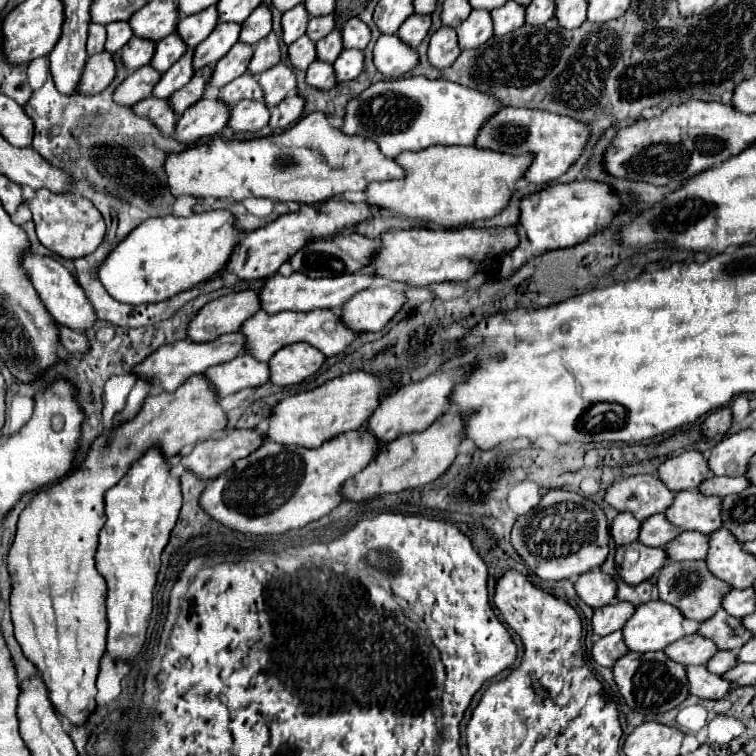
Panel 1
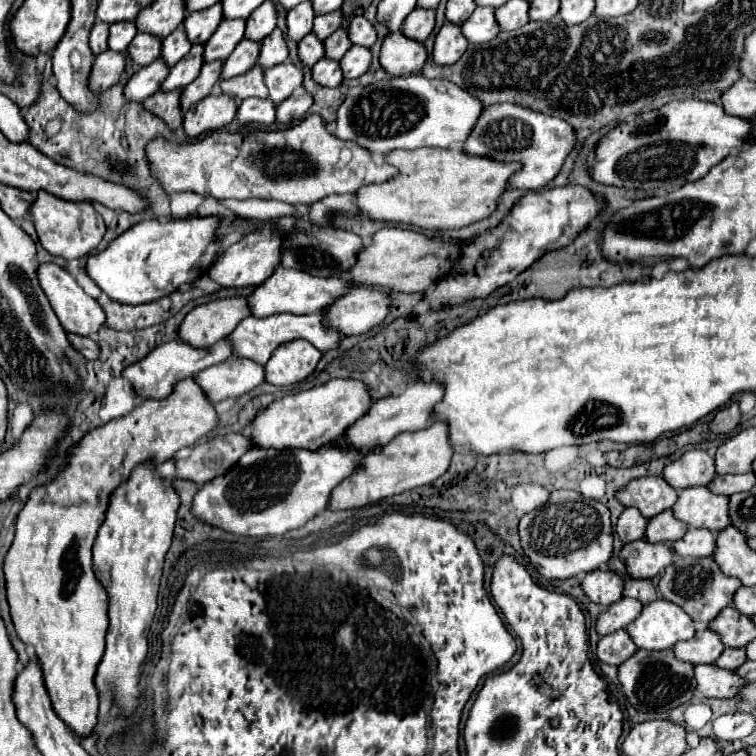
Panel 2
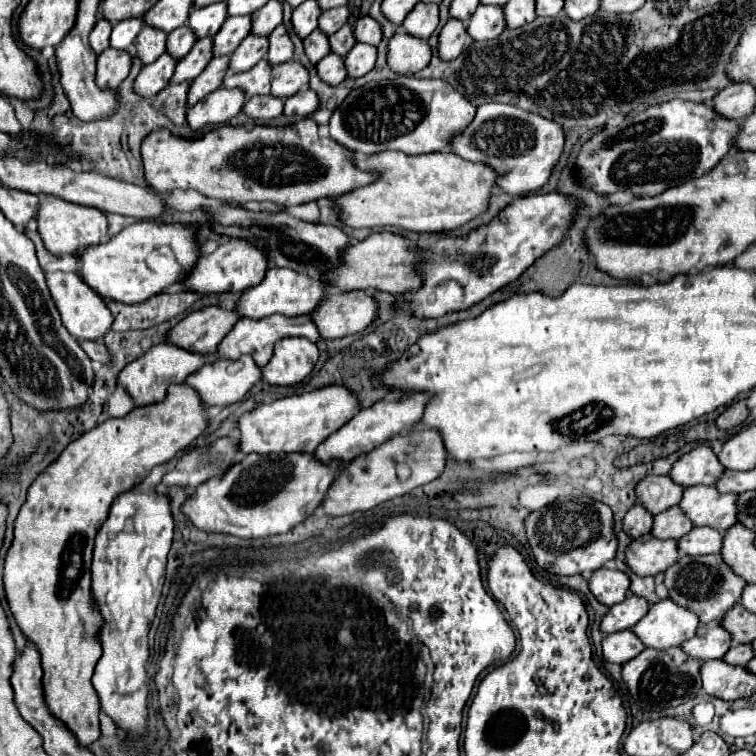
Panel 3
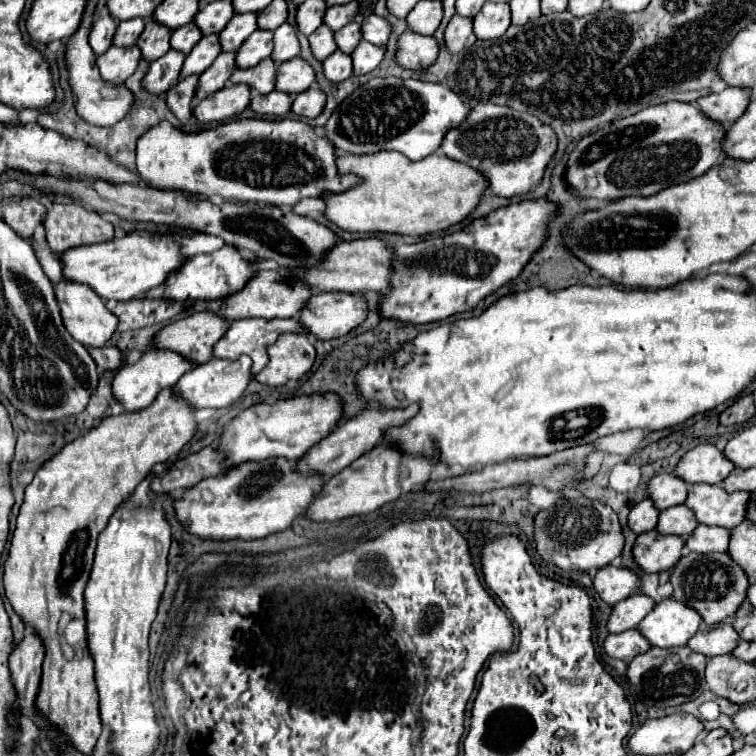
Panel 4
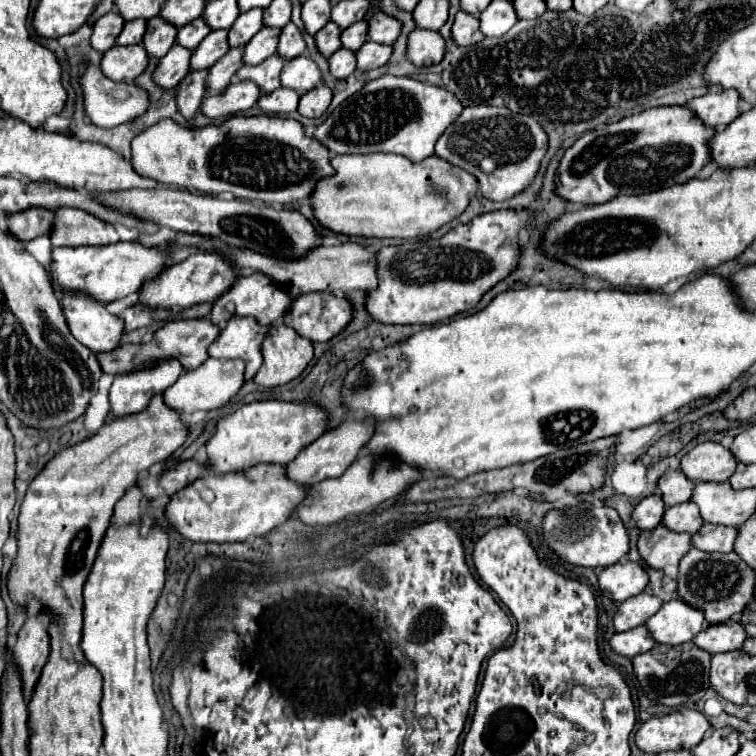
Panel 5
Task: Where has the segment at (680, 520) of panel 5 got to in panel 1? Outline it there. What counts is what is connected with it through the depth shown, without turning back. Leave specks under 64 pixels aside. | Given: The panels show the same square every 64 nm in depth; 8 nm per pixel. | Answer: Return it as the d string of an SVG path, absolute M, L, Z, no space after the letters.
M654 514L642 522L638 542L646 546L664 546L668 544L668 540L674 540L678 534L680 530L668 524L668 520L664 520L664 514Z

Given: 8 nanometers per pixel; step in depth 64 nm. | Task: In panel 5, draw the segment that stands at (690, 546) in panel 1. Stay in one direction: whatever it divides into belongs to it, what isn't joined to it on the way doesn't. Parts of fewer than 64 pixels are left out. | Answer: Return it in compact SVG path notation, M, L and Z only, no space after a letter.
M704 524L692 536L692 546L702 552L732 552L734 540L736 540L736 528Z

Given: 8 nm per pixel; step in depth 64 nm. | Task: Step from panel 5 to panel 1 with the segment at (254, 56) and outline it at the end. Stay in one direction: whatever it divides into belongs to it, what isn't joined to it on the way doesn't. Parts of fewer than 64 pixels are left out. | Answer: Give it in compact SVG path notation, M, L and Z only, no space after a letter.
M234 44L232 50L214 66L212 70L212 76L208 80L206 86L216 86L216 88L222 88L226 86L228 82L232 82L234 78L242 76L248 68L248 60L252 56L252 46L248 44Z

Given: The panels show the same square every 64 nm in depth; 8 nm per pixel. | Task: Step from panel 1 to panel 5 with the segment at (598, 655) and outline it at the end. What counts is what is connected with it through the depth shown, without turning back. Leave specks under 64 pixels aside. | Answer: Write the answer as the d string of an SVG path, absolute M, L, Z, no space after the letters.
M638 626L638 628L632 628L624 634L614 634L610 638L610 646L616 654L626 656L626 658L634 658L634 656L654 648L656 642L652 642L652 636L648 636L648 630L644 626Z

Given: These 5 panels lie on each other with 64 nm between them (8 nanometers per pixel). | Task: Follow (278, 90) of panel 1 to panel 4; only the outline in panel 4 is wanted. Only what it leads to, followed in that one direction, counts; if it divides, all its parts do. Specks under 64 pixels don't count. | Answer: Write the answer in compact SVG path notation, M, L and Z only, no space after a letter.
M300 56L278 66L276 90L296 96L314 84L314 70Z

